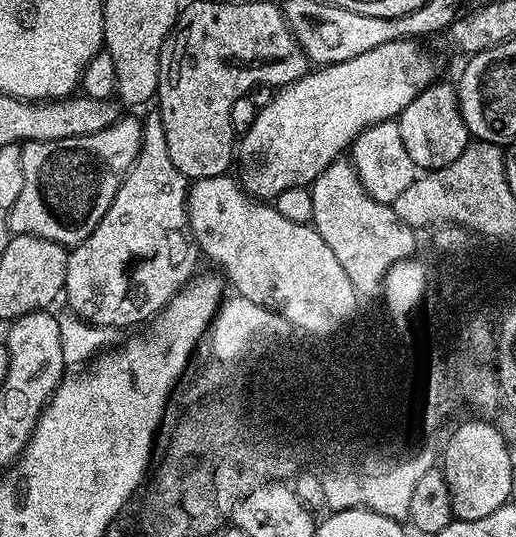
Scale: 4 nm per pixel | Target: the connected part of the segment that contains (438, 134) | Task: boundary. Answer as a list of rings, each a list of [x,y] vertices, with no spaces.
[[[435,83],[429,85],[396,119],[400,127],[400,139],[412,155],[412,163],[422,171],[448,166],[460,157],[466,146],[472,141],[462,113],[458,110],[458,94],[455,86]]]

